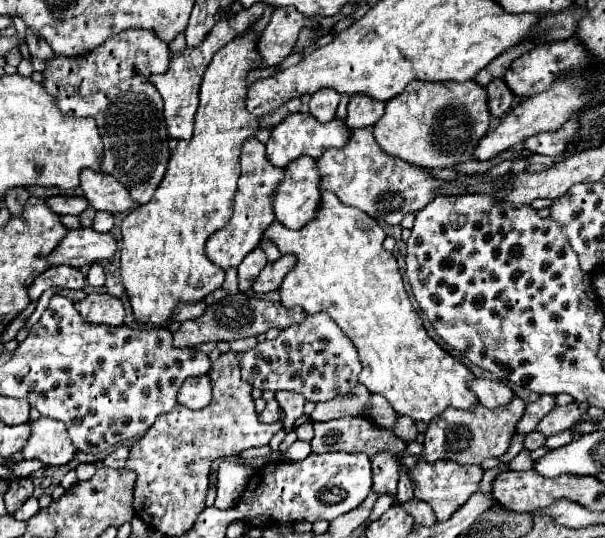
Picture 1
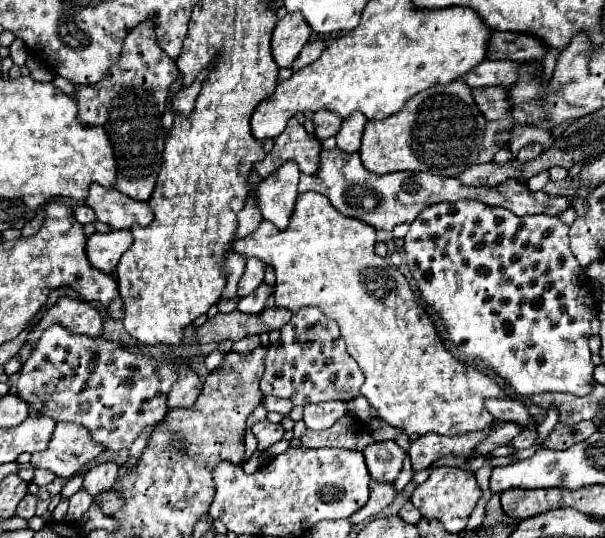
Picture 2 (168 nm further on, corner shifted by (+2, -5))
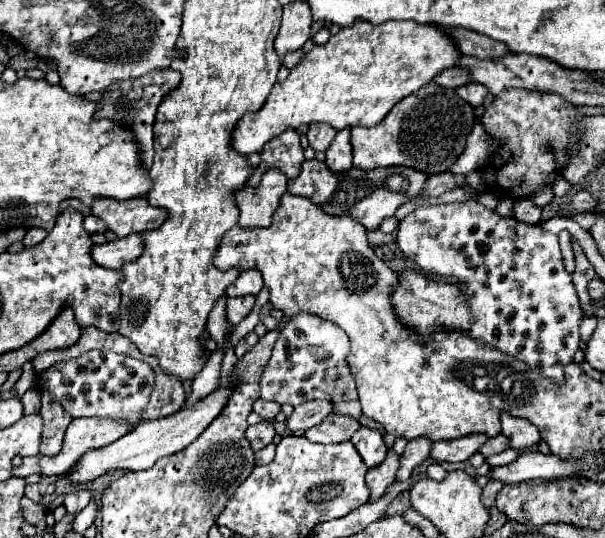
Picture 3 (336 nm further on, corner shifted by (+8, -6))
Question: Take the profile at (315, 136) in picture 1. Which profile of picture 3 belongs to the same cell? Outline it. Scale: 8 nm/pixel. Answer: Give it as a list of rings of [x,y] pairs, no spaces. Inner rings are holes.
[[[287,128],[283,134],[275,136],[265,144],[261,152],[261,164],[255,168],[253,176],[247,180],[249,186],[257,186],[261,182],[261,176],[269,168],[281,170],[287,178],[295,178],[301,172],[303,164],[303,148],[299,142],[299,134],[293,128]]]

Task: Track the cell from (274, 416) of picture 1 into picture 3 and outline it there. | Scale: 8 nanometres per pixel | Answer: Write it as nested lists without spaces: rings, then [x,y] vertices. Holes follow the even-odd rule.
[[[261,422],[261,424],[255,424],[255,426],[249,426],[247,432],[245,432],[249,444],[251,444],[251,450],[257,452],[261,450],[263,446],[267,446],[273,436],[275,436],[275,428],[271,422]]]

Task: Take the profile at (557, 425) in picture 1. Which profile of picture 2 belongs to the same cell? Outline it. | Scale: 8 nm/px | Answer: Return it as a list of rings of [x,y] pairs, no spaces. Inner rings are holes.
[[[523,429],[515,439],[511,439],[511,447],[515,449],[525,449],[525,447],[531,447],[537,439],[537,431],[531,431],[531,429]]]

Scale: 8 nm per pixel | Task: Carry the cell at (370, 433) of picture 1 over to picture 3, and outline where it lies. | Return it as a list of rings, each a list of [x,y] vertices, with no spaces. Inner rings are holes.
[[[329,414],[319,426],[313,426],[305,430],[305,438],[311,442],[319,444],[341,444],[351,440],[351,436],[359,430],[359,422],[353,420],[351,416],[341,416],[341,414]]]

